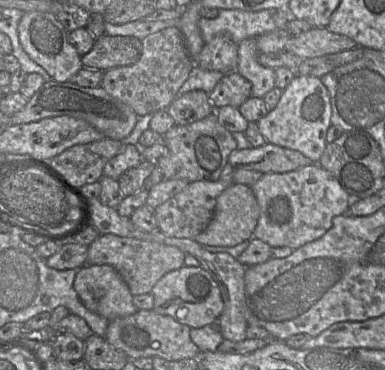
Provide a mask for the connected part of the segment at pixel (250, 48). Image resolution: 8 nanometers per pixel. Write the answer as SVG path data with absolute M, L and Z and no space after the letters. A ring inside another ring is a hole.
M247 38L238 46L236 71L252 85L252 96L263 98L275 86L275 70L265 67L258 61L259 50L256 38Z

